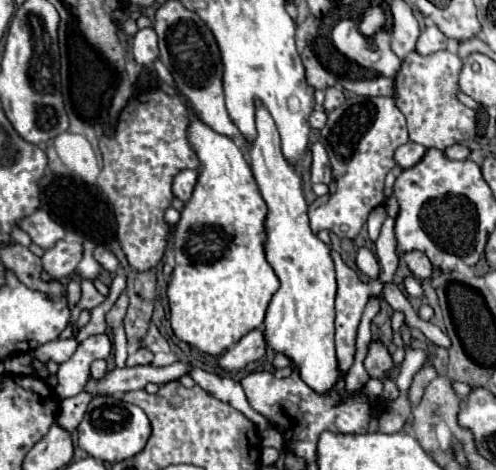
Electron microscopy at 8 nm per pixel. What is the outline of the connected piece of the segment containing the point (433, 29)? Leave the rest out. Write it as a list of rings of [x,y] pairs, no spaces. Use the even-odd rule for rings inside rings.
[[[429,25],[421,31],[419,41],[417,41],[417,51],[423,55],[447,49],[447,35],[441,33],[441,29],[437,29],[437,25]]]

